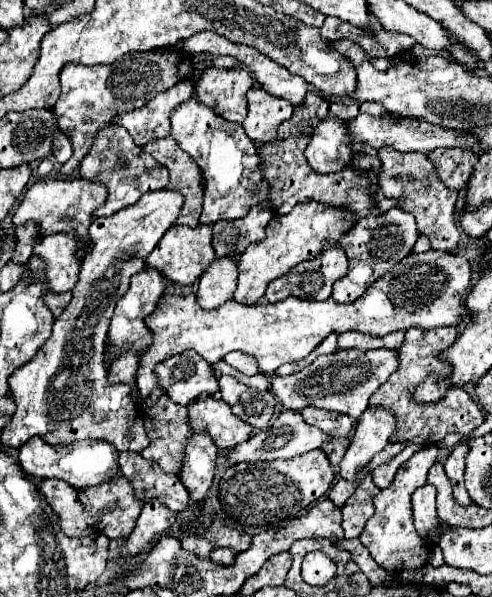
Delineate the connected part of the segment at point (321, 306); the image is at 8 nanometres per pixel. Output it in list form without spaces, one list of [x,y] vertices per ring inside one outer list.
[[[428,250],[424,254],[408,254],[390,272],[370,284],[368,290],[352,304],[338,304],[332,298],[316,302],[290,296],[276,304],[254,306],[242,306],[234,300],[228,300],[214,310],[202,310],[198,306],[196,294],[166,294],[160,300],[158,310],[146,316],[146,326],[152,332],[152,344],[142,350],[142,358],[138,358],[140,364],[136,374],[136,406],[140,412],[146,412],[148,406],[154,406],[154,402],[158,402],[164,392],[160,390],[154,372],[156,364],[186,350],[198,352],[210,364],[216,364],[232,350],[242,350],[244,354],[258,360],[260,372],[274,374],[274,370],[282,364],[306,358],[332,332],[342,334],[354,330],[372,336],[386,336],[396,330],[408,330],[410,326],[418,326],[424,330],[454,326],[462,320],[462,314],[468,314],[466,306],[462,304],[468,282],[470,264],[466,258],[452,252]]]

